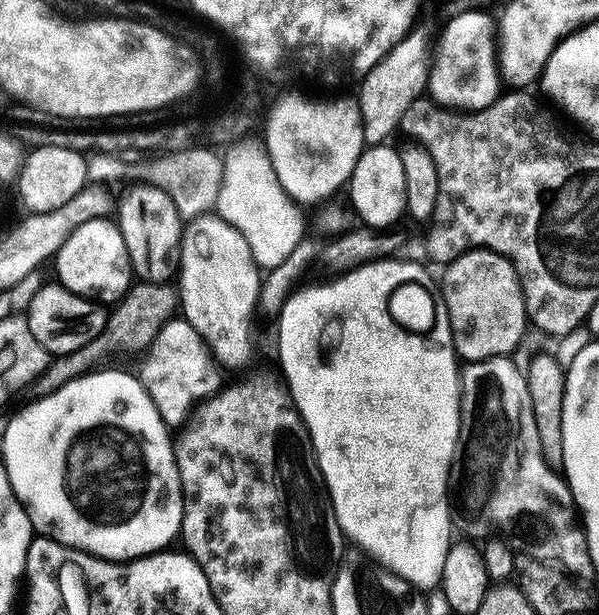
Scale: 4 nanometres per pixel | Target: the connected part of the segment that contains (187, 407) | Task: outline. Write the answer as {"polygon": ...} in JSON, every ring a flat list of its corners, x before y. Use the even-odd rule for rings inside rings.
{"polygon":[[175,317,162,326,160,333,144,352,140,378,142,387,152,397,156,413,167,427,178,429,183,426,190,412,204,399,209,399,223,386,223,368,216,362,210,347,187,319]]}

